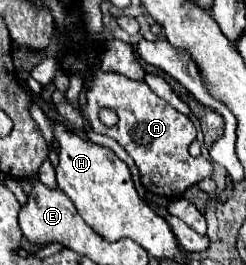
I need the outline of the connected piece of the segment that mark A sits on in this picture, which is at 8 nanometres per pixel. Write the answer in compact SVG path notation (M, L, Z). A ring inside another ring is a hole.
M89 65L85 69L85 77L91 75L95 79L87 91L83 113L91 121L93 131L113 137L133 157L147 191L163 197L181 197L191 185L213 175L213 163L209 159L201 155L193 157L189 153L189 143L195 139L195 125L187 115L157 97L145 81L133 81L119 73L103 73L97 65ZM105 107L113 109L119 117L113 127L103 125L99 119L99 111Z

